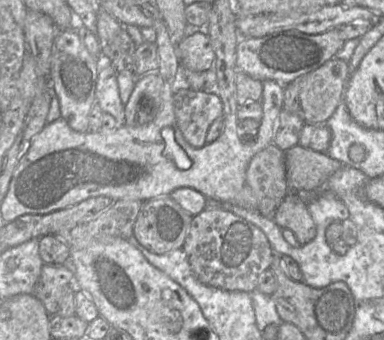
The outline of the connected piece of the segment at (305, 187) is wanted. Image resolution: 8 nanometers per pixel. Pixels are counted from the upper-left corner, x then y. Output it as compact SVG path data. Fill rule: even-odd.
M299 145L285 151L285 164L286 182L291 193L321 190L333 173L347 166L325 152Z

